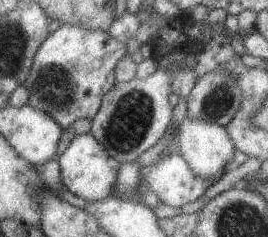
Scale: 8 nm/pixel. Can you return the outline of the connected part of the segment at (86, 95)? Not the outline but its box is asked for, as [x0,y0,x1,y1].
[23,24,125,129]

